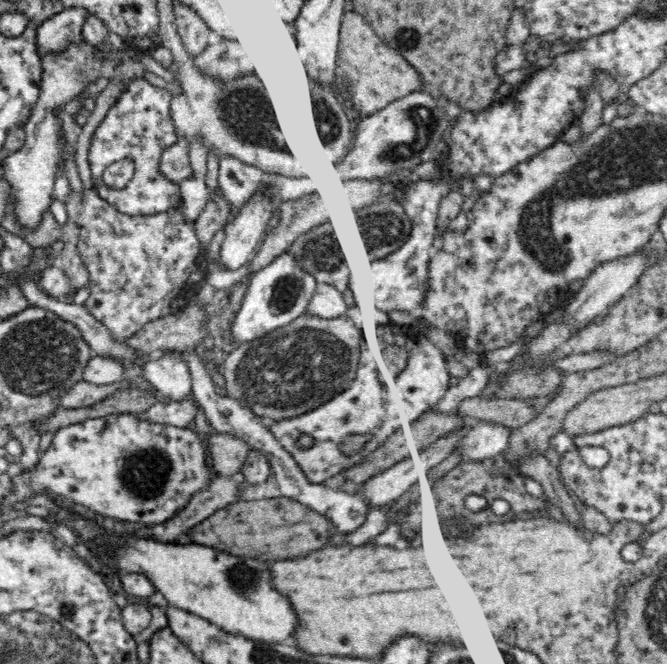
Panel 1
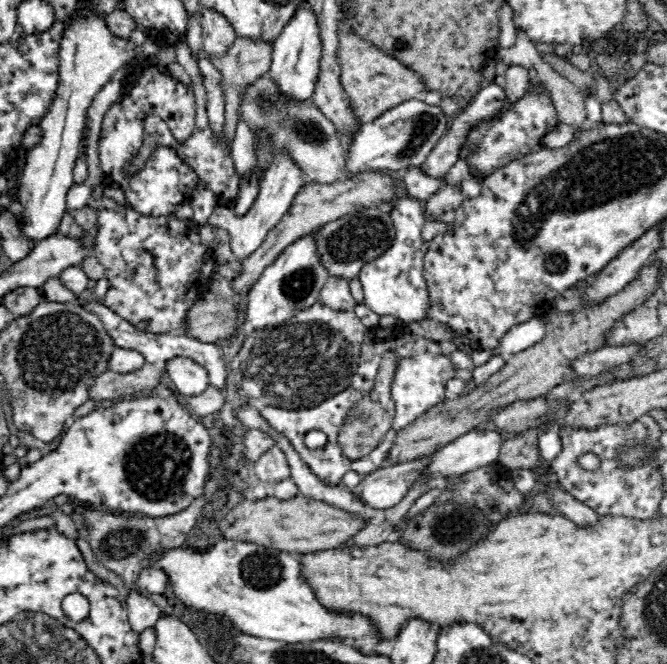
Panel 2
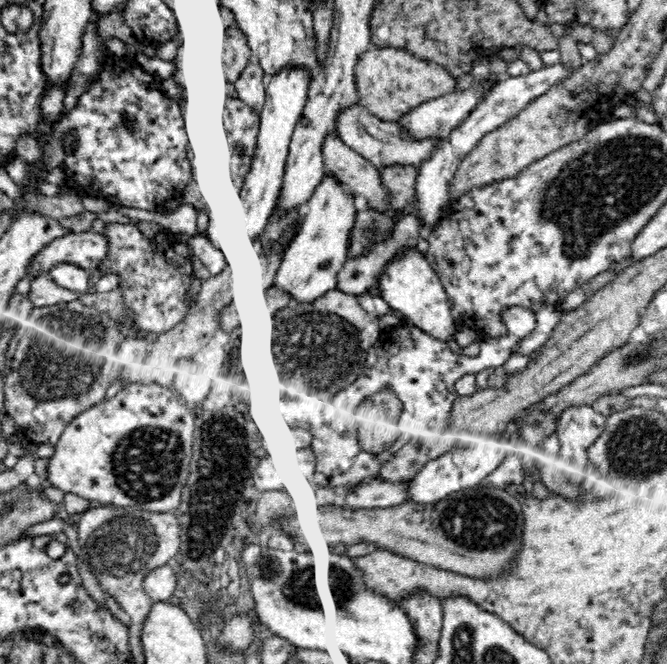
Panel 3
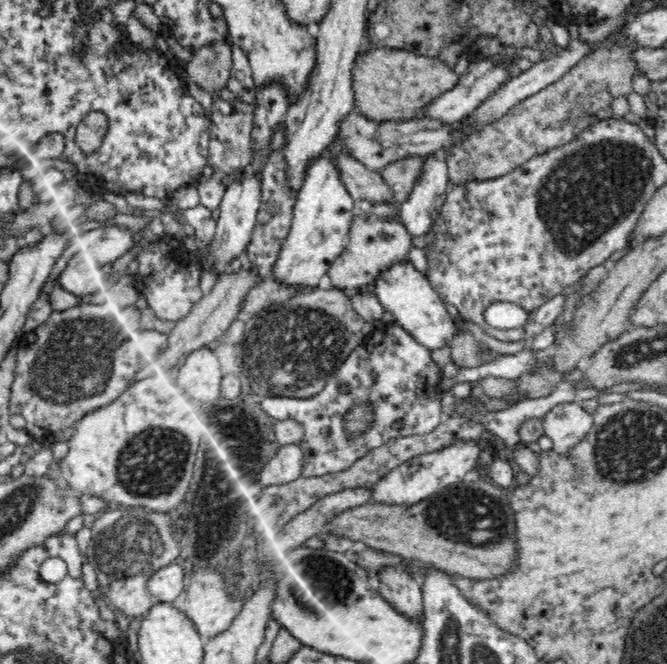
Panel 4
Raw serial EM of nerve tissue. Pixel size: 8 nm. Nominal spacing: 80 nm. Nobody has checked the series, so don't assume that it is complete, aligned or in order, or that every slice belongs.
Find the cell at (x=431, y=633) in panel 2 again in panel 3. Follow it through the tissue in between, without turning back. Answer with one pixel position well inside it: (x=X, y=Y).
(x=426, y=612)

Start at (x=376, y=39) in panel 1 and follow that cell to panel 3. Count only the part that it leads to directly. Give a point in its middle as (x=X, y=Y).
(x=389, y=83)

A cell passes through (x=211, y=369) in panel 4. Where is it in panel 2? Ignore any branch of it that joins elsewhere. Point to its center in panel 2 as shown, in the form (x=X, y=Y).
(x=188, y=377)

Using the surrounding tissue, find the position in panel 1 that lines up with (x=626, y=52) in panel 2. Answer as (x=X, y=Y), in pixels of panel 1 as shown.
(x=646, y=43)

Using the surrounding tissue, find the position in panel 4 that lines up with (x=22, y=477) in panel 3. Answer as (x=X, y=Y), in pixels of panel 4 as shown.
(x=28, y=480)

